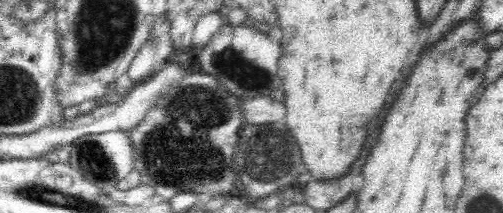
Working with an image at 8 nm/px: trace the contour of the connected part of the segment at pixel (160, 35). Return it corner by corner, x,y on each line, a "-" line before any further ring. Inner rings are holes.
158,16
154,22
149,40
134,58
128,68
132,84
142,82
152,76
157,62
164,62
177,51
171,34
171,21
168,17

